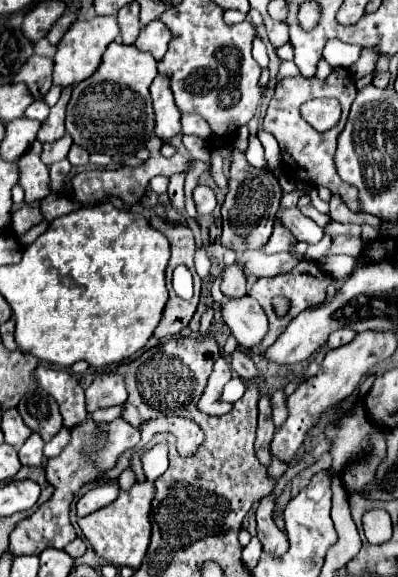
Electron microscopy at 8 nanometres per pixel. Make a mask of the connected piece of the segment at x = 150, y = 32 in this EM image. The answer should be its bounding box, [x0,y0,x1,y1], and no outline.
[135,19,171,61]

